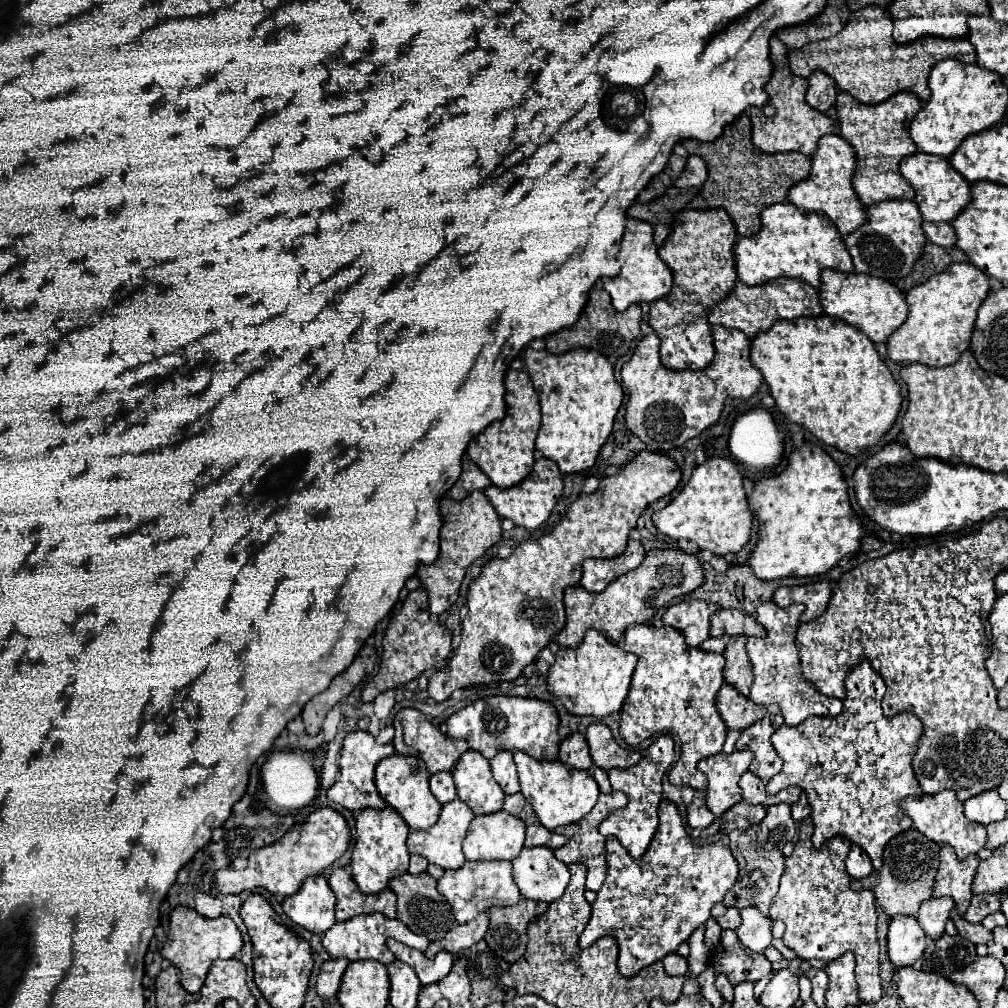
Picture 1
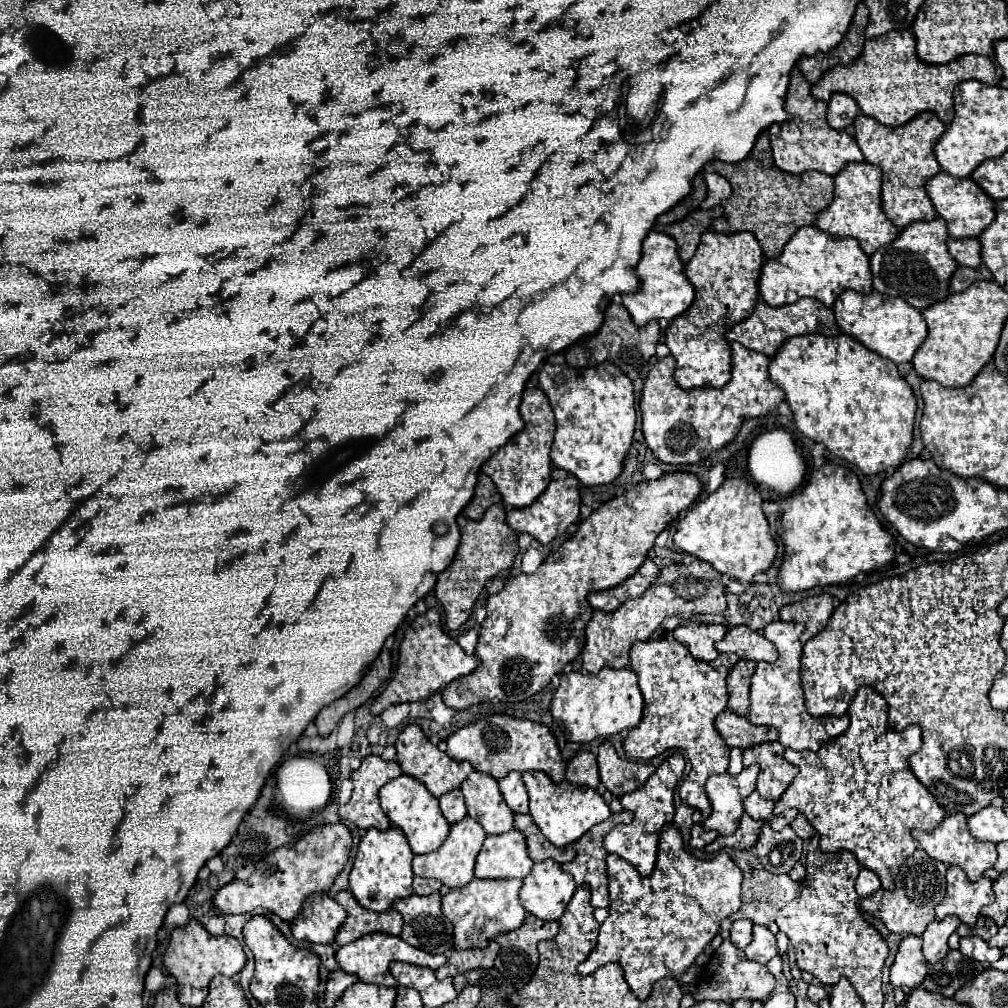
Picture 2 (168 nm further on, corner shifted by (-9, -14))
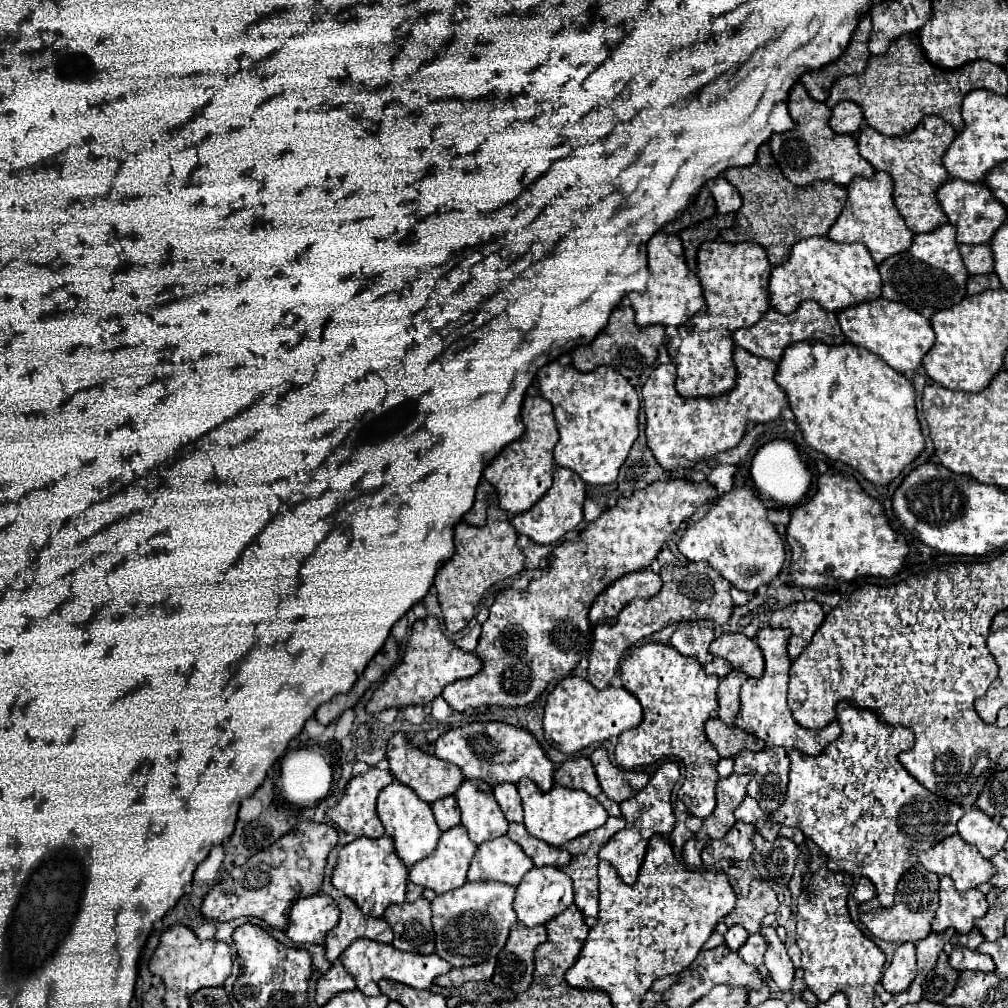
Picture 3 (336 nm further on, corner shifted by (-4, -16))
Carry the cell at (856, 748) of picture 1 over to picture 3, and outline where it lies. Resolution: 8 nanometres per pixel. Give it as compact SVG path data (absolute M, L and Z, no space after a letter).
M842 700L836 706L836 720L842 726L842 734L818 756L806 756L798 750L788 750L790 756L790 784L784 804L770 814L772 822L784 826L796 826L806 838L814 840L828 856L828 868L832 872L848 872L854 876L868 876L876 886L876 896L882 906L890 906L894 900L898 878L918 862L916 852L928 850L946 836L956 834L956 822L962 818L964 808L950 804L932 792L928 792L918 780L914 780L900 764L898 754L914 746L914 734L904 726L888 726L880 722L876 712L868 708L854 708Z

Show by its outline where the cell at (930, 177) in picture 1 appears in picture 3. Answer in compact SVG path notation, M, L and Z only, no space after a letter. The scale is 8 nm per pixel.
M950 178L946 180L946 184L938 188L936 196L938 196L938 204L942 206L944 214L948 216L948 222L956 228L956 240L960 244L988 242L992 238L992 232L996 232L996 228L1006 220L1006 206L1002 206L992 196L992 192L988 190L984 182L972 184L972 182Z

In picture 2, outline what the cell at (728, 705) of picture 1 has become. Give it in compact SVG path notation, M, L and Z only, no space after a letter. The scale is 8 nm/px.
M725 708L715 718L715 728L729 748L745 750L745 748L751 748L755 744L777 740L777 730L775 728L753 726L745 716L737 716L729 708Z

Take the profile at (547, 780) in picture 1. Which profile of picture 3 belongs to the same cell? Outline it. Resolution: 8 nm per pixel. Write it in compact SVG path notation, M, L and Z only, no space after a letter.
M522 778L518 782L518 792L522 796L526 830L534 838L544 840L544 842L558 846L558 848L562 844L566 844L568 840L582 836L584 832L590 832L590 830L596 830L598 826L604 826L608 820L608 812L604 810L604 806L596 798L592 798L590 794L586 794L582 790L554 786L550 792L542 792L532 780Z

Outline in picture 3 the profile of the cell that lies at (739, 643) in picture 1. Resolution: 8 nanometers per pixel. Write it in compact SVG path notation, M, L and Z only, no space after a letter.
M732 670L726 678L720 680L720 688L718 688L718 718L724 724L734 724L736 714L740 710L740 688L744 684L748 676L740 670Z

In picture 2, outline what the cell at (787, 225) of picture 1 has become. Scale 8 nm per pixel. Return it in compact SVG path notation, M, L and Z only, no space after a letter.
M805 226L791 236L785 244L785 250L779 258L769 260L759 278L761 298L769 306L785 306L793 304L799 298L817 298L825 306L833 306L837 296L845 290L855 292L871 292L871 264L869 256L861 250L855 238L835 238L819 230L817 226Z

